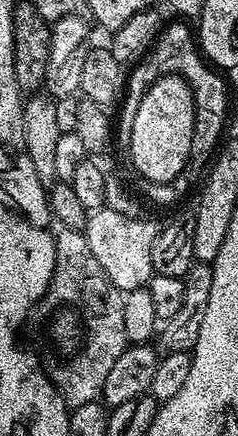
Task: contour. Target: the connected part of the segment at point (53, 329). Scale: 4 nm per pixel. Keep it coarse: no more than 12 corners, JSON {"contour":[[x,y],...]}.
{"contour":[[83,232],[55,236],[41,363],[65,403],[102,397],[129,347],[124,293]]}

